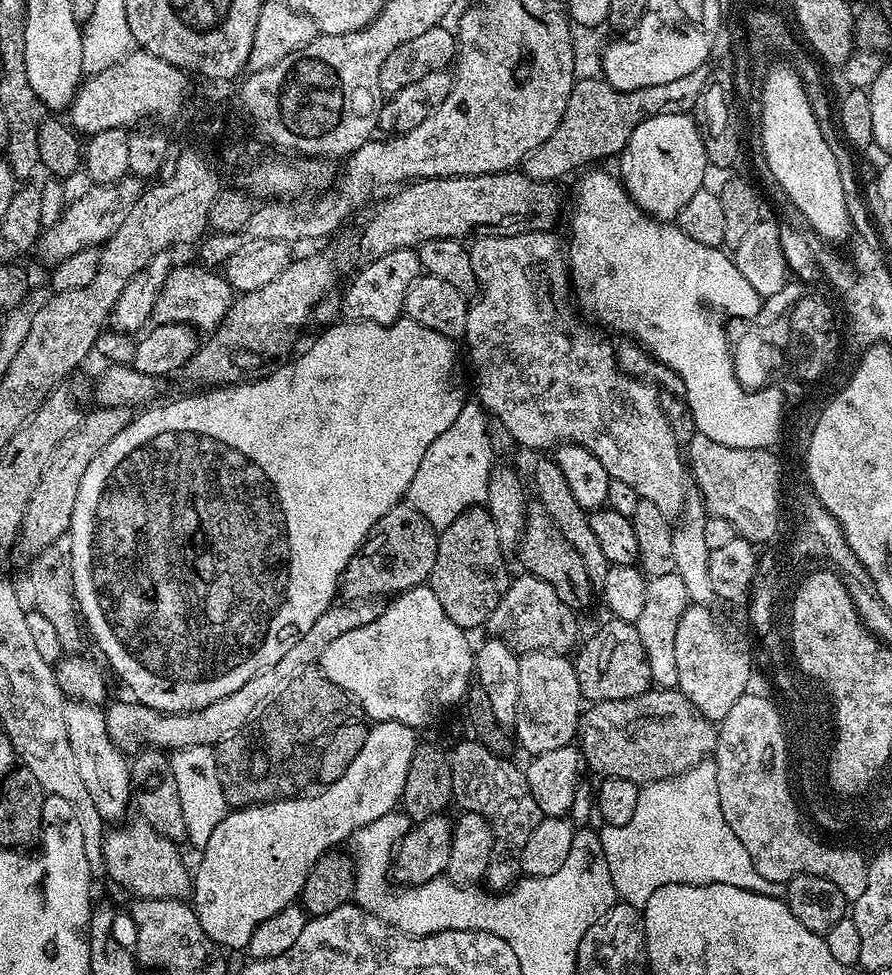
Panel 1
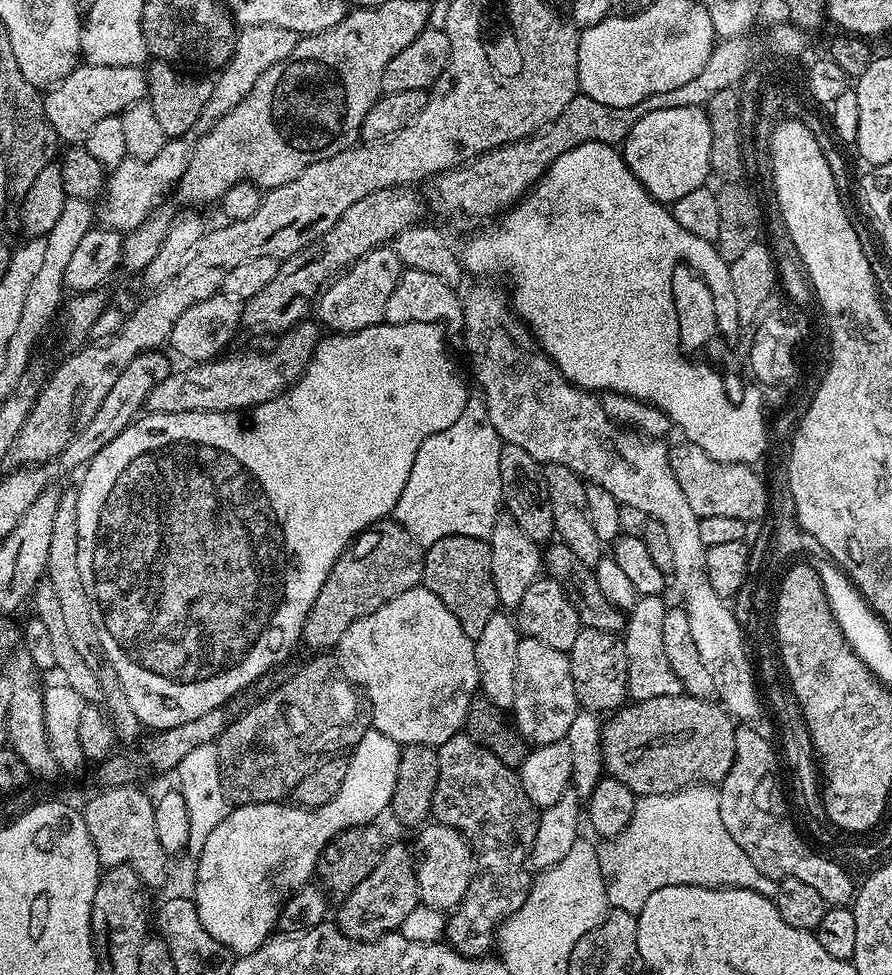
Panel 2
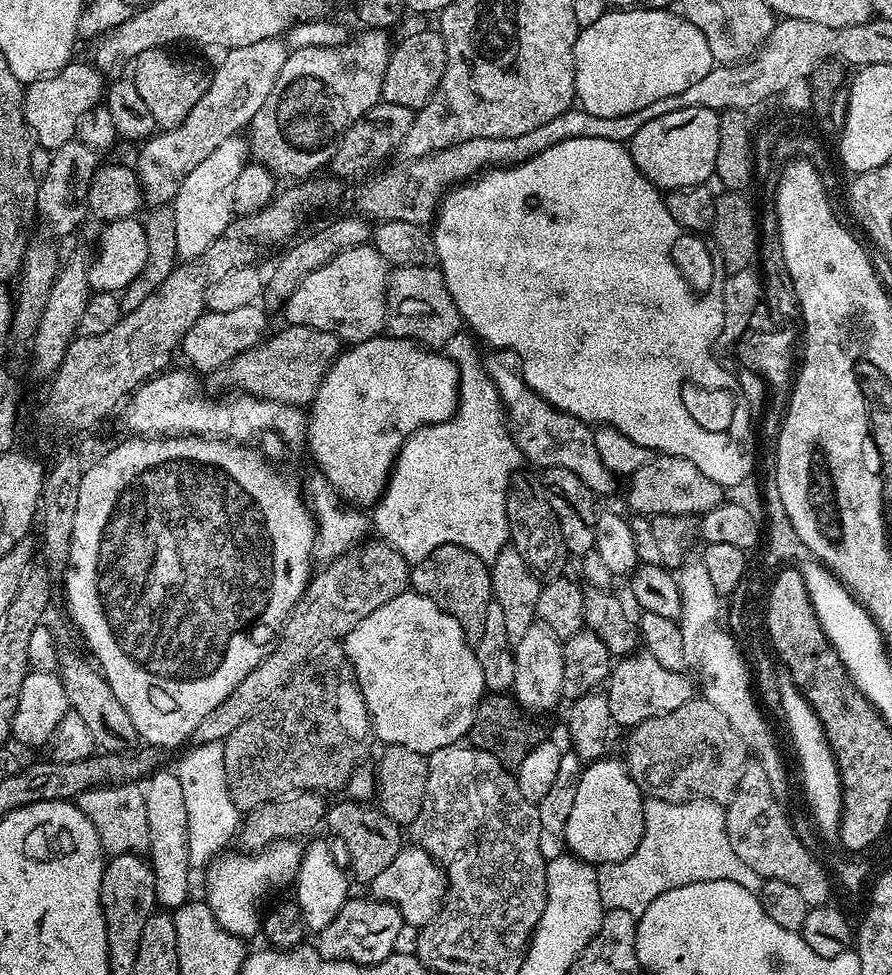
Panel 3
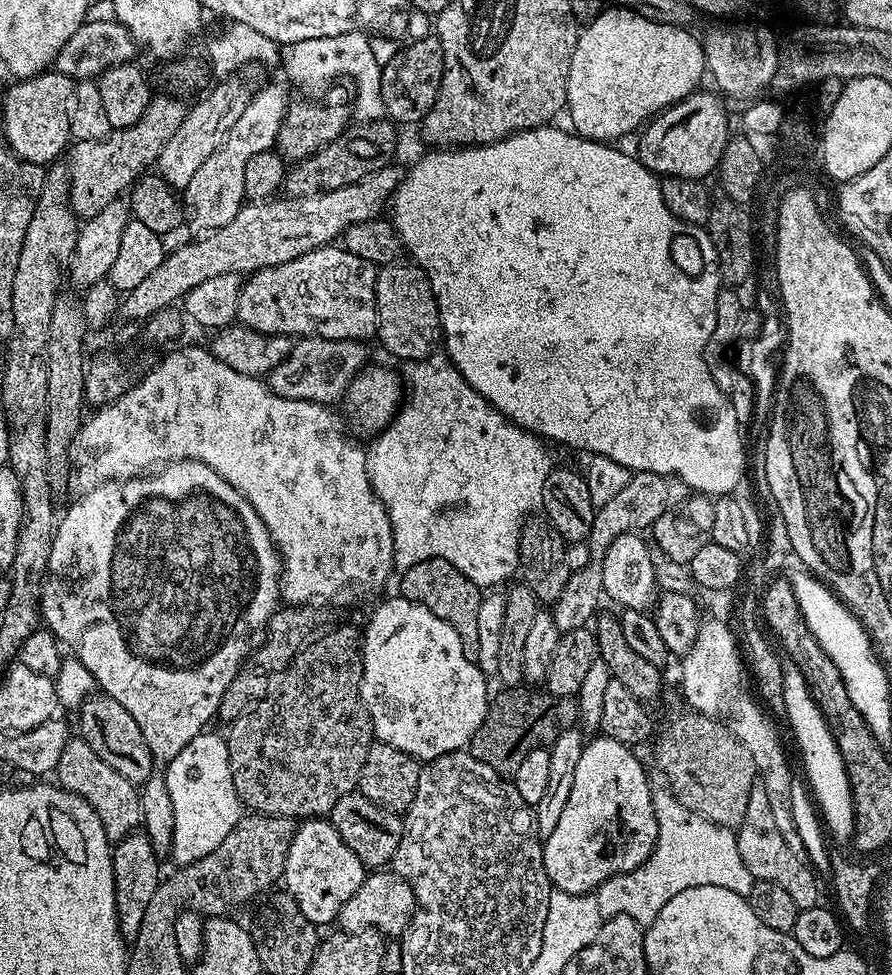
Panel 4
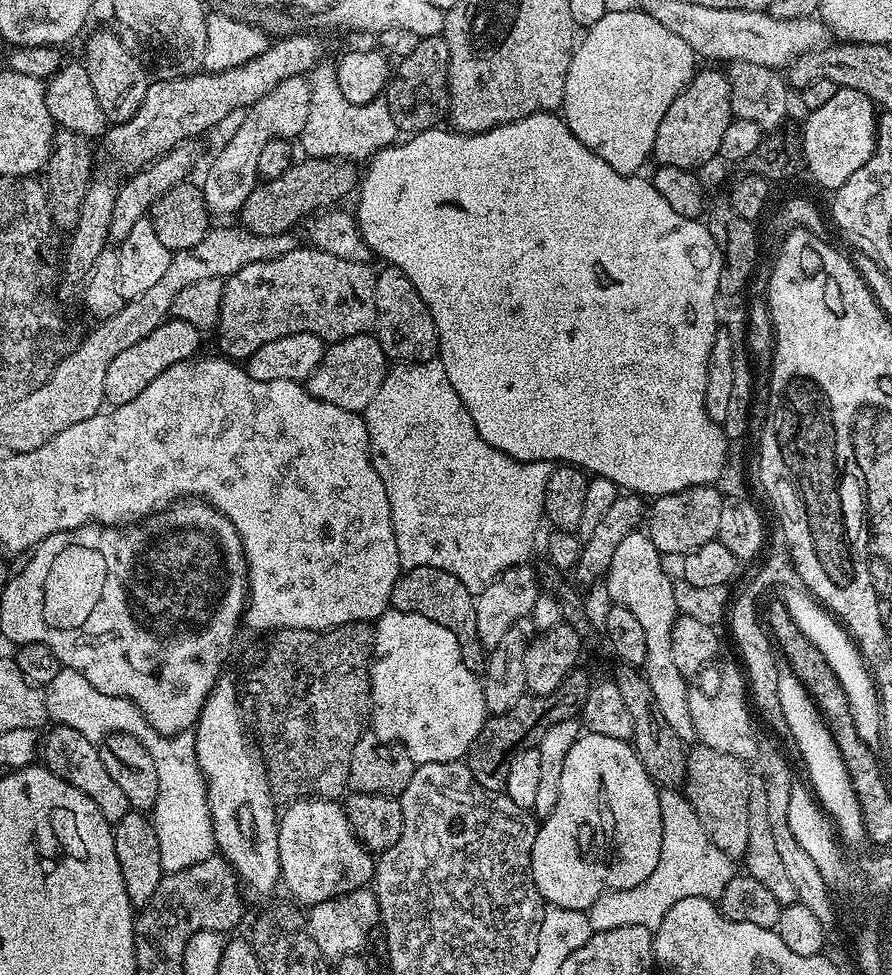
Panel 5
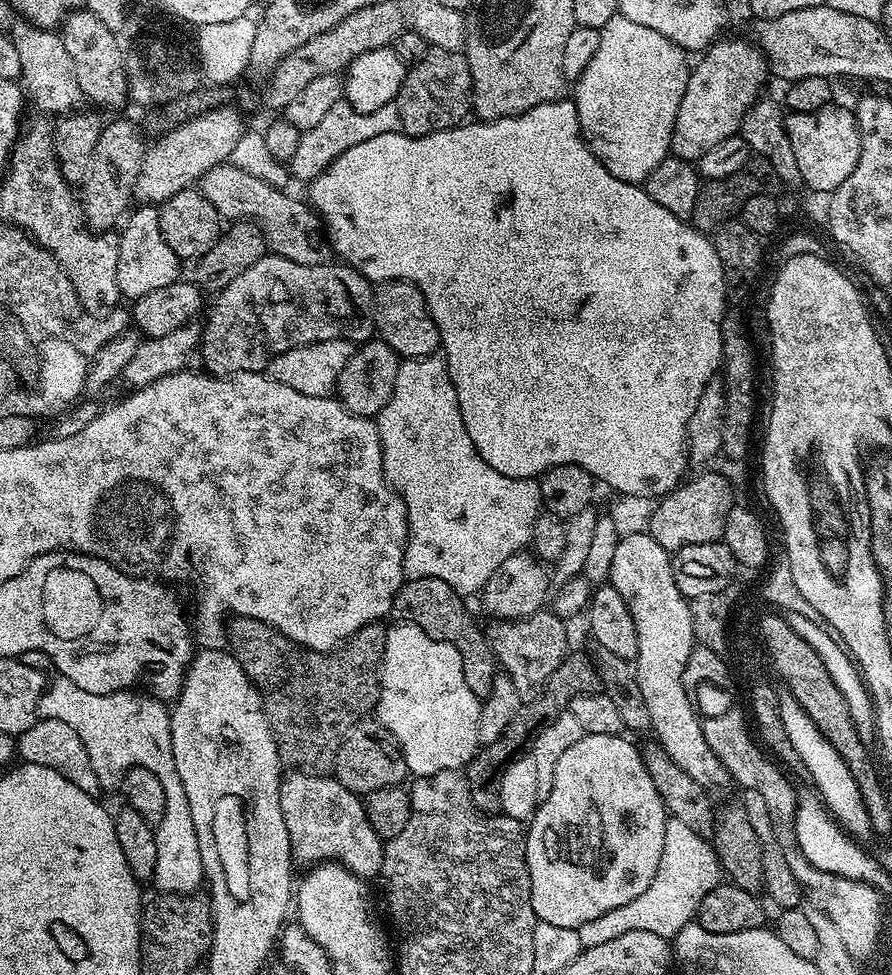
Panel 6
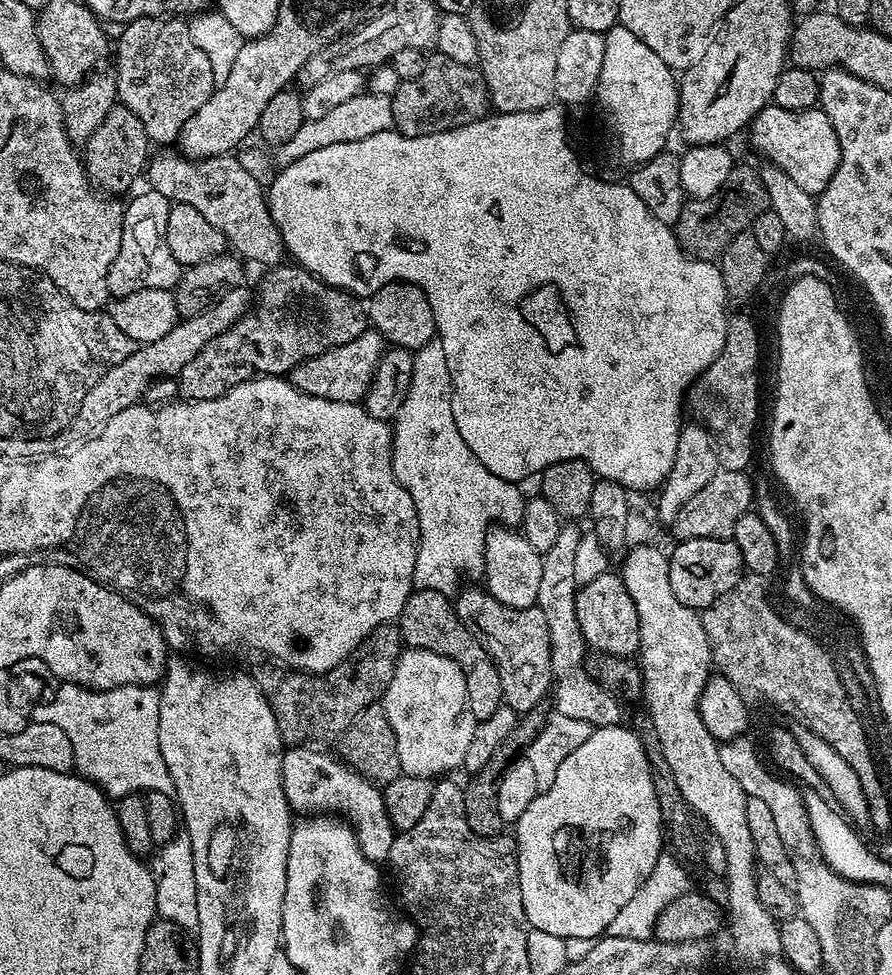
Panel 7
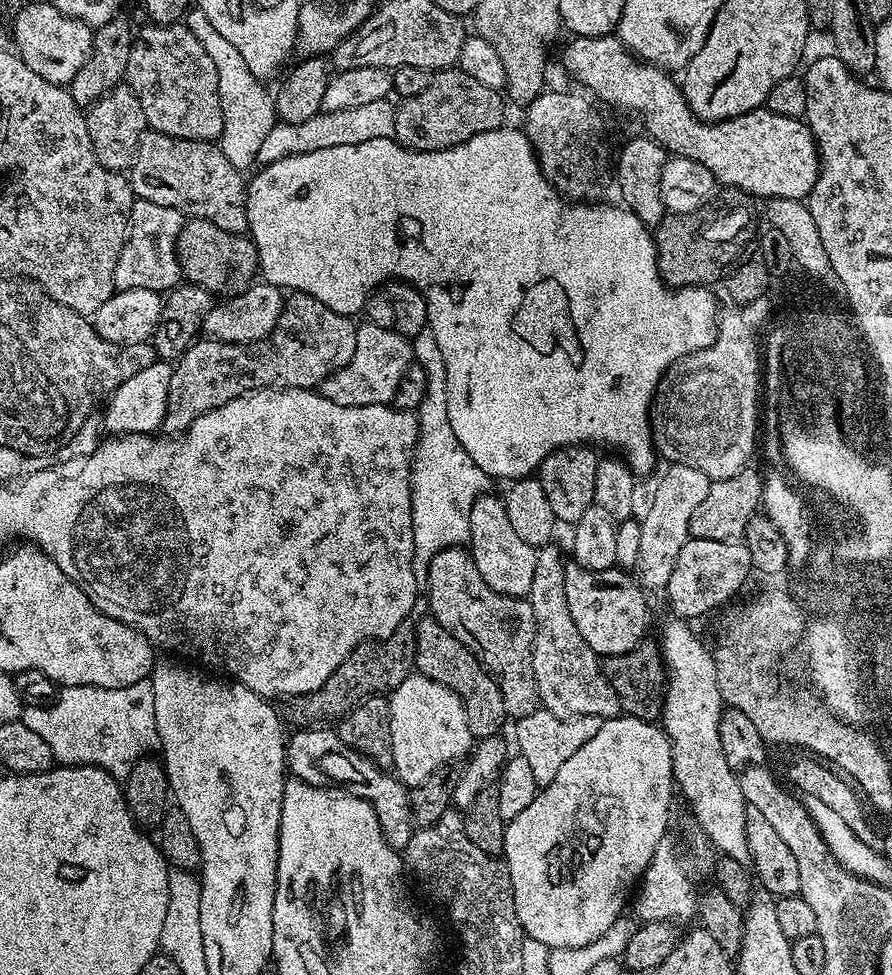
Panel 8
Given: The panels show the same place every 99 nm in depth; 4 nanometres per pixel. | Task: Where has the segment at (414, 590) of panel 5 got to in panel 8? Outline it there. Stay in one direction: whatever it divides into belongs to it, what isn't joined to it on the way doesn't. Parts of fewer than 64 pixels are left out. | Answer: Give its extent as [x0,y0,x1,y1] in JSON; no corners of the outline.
[415,614,506,738]

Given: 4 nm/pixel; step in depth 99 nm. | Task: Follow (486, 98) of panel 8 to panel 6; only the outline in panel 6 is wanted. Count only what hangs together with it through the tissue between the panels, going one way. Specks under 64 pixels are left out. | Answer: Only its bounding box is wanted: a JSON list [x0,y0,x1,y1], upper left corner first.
[394,47,472,136]

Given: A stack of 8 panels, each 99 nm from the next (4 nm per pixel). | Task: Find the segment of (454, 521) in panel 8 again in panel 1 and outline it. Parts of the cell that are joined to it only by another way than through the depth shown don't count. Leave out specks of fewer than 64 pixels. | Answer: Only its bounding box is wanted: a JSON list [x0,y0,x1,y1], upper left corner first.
[407,403,494,530]

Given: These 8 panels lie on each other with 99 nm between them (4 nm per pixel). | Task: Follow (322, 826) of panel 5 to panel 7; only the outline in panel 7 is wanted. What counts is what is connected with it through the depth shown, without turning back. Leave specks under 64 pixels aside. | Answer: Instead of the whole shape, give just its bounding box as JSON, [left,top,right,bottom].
[282,746,398,862]

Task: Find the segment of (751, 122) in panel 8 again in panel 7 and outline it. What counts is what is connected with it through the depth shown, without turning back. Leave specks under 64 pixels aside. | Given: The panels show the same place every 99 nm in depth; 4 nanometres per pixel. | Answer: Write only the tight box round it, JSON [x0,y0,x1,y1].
[750,103,840,194]

